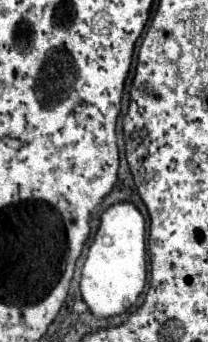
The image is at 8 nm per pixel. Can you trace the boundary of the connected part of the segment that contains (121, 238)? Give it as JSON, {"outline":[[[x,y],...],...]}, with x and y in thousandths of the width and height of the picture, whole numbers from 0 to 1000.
{"outline":[[[635,588],[529,599],[481,629],[481,664],[423,728],[385,857],[462,927],[538,927],[615,909],[702,833],[702,646]]]}

